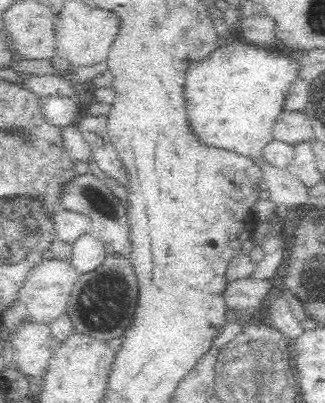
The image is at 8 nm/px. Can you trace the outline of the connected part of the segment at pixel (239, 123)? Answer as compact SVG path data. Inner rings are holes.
M237 35L230 44L218 44L217 48L201 62L191 65L186 77L186 107L192 131L200 135L202 142L216 148L236 151L251 160L263 154L266 145L272 143L272 129L276 123L276 117L284 113L284 105L288 99L290 85L300 78L301 52L289 50L280 52L273 46L265 46L249 43Z

